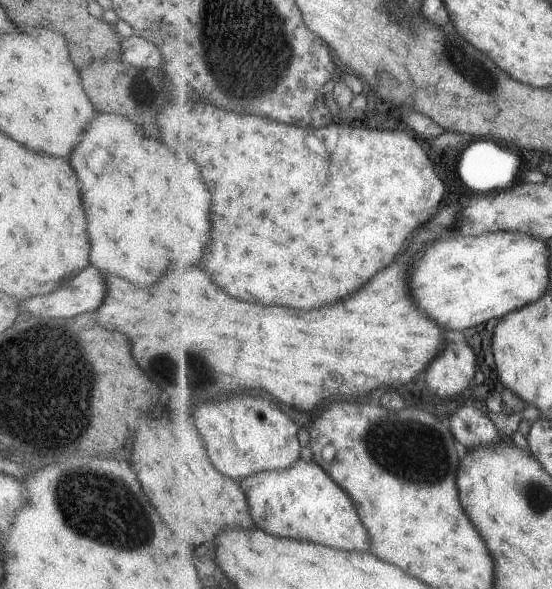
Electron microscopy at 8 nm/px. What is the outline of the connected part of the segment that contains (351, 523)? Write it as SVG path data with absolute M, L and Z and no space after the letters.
M299 458L282 470L269 470L264 474L246 478L244 490L250 498L252 514L258 526L278 536L312 536L314 542L334 546L340 550L372 550L366 526L354 506L354 498L319 462Z

